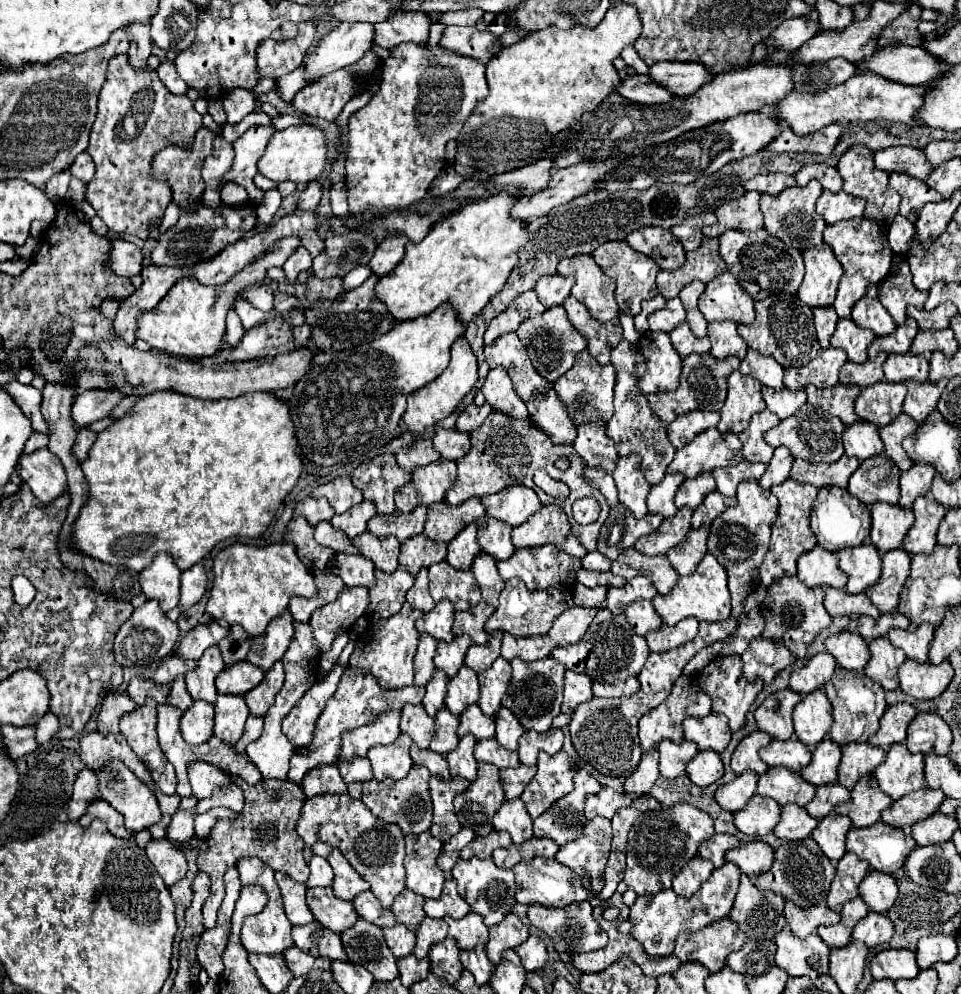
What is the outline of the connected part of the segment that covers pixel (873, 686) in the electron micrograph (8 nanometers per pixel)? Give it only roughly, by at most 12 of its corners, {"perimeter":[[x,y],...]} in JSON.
{"perimeter":[[836,667],[824,691],[826,733],[838,745],[868,741],[886,711],[876,681]]}

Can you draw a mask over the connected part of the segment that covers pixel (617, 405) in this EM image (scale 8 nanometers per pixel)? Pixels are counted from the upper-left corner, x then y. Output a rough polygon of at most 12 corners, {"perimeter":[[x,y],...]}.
{"perimeter":[[622,339],[614,409],[606,435],[618,455],[640,455],[650,485],[662,481],[676,449],[638,395],[642,351]]}

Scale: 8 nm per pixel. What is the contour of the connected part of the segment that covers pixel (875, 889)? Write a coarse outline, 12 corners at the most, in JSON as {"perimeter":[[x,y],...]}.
{"perimeter":[[870,871],[860,897],[874,913],[886,913],[898,897],[892,875]]}

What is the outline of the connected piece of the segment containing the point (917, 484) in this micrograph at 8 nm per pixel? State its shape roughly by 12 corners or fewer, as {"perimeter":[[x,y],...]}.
{"perimeter":[[914,463],[900,475],[900,507],[930,493],[936,471]]}

